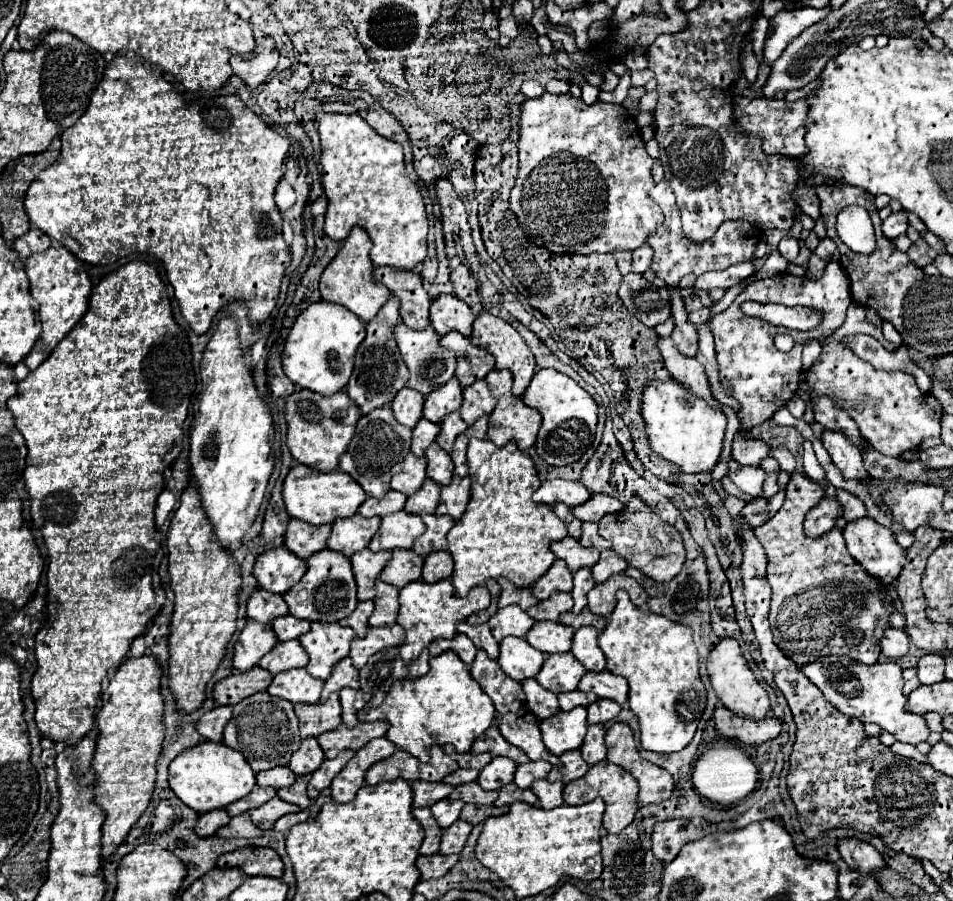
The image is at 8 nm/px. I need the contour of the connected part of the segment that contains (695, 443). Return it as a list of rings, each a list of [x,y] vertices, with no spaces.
[[[675,379],[649,381],[643,389],[641,417],[645,421],[645,433],[655,453],[671,463],[677,463],[683,473],[711,471],[721,455],[721,443],[725,435],[725,413],[707,405],[701,397],[695,397],[687,387]]]

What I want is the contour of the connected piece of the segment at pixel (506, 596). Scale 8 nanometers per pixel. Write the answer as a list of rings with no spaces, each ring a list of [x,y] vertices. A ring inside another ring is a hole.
[[[503,577],[503,581],[499,581],[503,593],[499,597],[499,607],[507,607],[507,605],[519,605],[523,611],[529,609],[531,605],[537,605],[537,599],[533,597],[529,587],[515,587],[511,581],[507,581]]]

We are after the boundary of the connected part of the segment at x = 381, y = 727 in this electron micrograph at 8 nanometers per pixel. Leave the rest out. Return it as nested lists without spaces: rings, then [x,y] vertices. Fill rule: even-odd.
[[[375,721],[375,723],[357,723],[353,729],[347,729],[345,725],[339,725],[335,731],[323,733],[317,737],[321,749],[325,751],[327,759],[333,759],[343,749],[359,751],[375,737],[385,737],[387,733],[387,721]]]

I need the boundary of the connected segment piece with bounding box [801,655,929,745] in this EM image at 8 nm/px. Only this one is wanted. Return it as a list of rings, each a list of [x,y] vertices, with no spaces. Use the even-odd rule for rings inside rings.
[[[819,657],[813,663],[807,663],[801,667],[805,677],[817,685],[827,701],[835,705],[841,713],[849,717],[857,717],[861,723],[877,723],[885,731],[893,733],[897,741],[919,745],[921,741],[927,741],[929,727],[925,725],[925,719],[919,715],[911,715],[905,711],[907,697],[903,695],[903,667],[895,661],[865,665],[859,661],[853,661],[851,657]],[[849,695],[849,697],[847,697]]]

